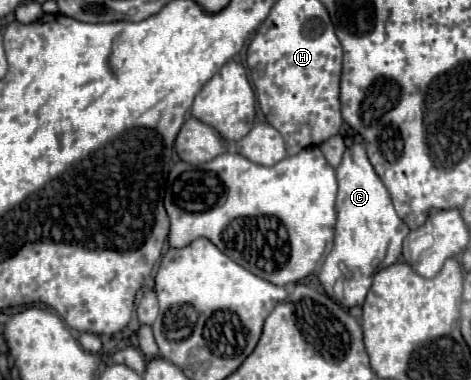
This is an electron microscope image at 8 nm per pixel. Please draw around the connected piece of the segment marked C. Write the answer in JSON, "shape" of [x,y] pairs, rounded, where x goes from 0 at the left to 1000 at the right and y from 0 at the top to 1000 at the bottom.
{"shape":[[[752,374],[735,389],[722,437],[713,442],[718,526],[713,526],[713,626],[688,684],[675,737],[692,774],[730,811],[769,805],[790,753],[790,732],[811,705],[837,695],[854,668],[854,637],[866,621],[866,595],[837,558],[824,500],[781,426],[769,379]]]}

